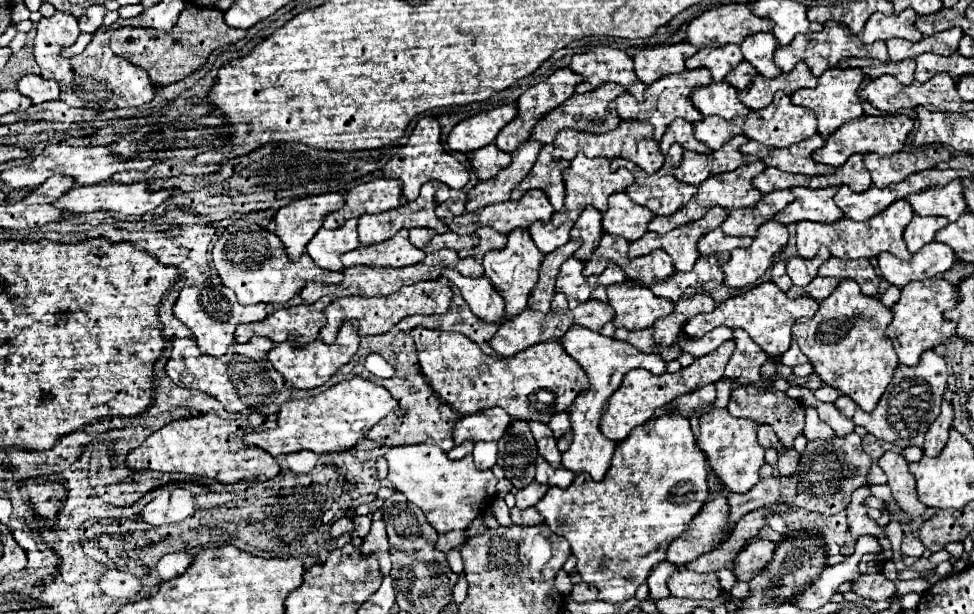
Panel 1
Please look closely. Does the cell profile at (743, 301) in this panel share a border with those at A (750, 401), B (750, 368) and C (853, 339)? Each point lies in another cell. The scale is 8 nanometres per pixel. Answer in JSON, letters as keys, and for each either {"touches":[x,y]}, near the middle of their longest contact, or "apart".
{"A":"apart","B":{"touches":[753,341]},"C":{"touches":[802,317]}}

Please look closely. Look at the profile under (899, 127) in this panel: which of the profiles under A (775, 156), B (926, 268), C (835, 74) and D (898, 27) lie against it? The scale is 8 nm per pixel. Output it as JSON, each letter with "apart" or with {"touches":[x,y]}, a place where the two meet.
{"A":{"touches":[821,162]},"B":"apart","C":{"touches":[843,124]},"D":"apart"}

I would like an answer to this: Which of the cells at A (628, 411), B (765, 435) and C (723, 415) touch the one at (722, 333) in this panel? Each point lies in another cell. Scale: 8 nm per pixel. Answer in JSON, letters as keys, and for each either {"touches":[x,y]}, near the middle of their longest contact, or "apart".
{"A":{"touches":[715,348]},"B":"apart","C":"apart"}

